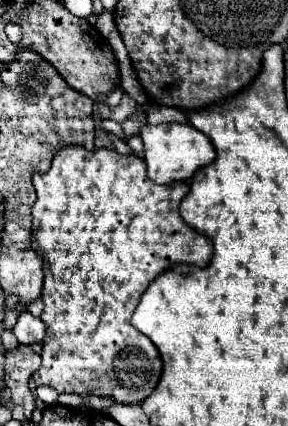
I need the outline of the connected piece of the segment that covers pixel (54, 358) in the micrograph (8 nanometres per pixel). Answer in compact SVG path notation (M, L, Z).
M69 145L65 149L61 149L53 161L49 171L45 173L35 173L33 175L33 185L37 191L37 201L33 205L33 219L35 223L39 223L39 227L35 229L35 243L37 243L37 253L43 257L43 261L47 265L43 265L43 273L45 273L45 283L43 283L43 303L45 309L41 313L41 319L47 323L47 337L43 341L43 353L41 353L41 367L33 373L33 381L35 385L49 385L59 393L81 393L81 395L109 395L113 397L117 403L139 403L141 399L149 397L149 393L155 389L159 375L161 375L161 357L157 347L151 343L151 339L147 335L143 335L141 331L137 331L131 325L131 315L139 303L141 293L147 289L147 285L165 269L169 269L175 263L193 263L197 267L205 267L211 259L211 239L205 237L203 233L195 231L193 227L189 227L183 217L179 215L179 203L183 199L183 195L189 191L187 183L181 181L173 181L173 185L153 185L153 181L149 181L147 173L145 173L145 161L137 155L119 155L113 149L101 147L101 149L85 149L81 145Z

